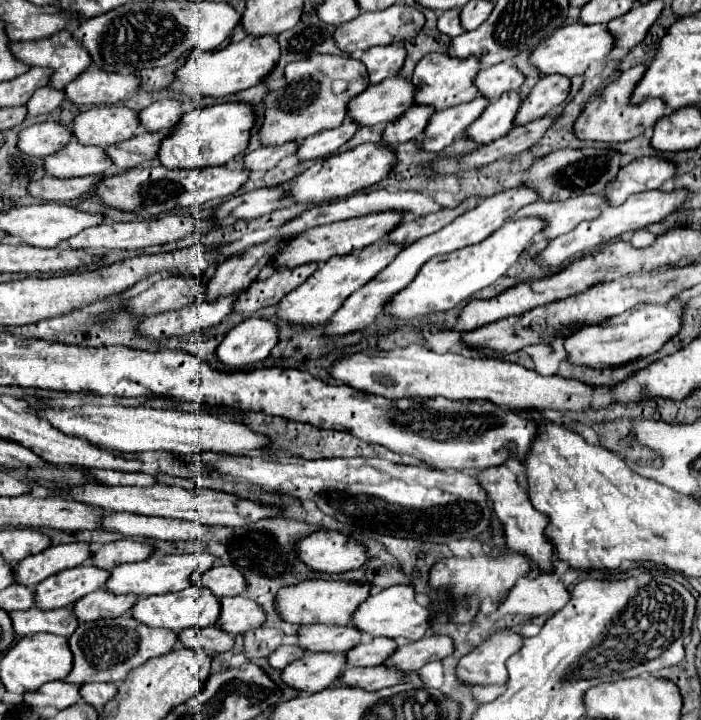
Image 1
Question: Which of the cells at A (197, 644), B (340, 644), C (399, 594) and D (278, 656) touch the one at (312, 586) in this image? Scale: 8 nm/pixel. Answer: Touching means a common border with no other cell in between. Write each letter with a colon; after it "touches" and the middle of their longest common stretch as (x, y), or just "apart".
A: apart
B: touches (324, 623)
C: touches (356, 608)
D: apart

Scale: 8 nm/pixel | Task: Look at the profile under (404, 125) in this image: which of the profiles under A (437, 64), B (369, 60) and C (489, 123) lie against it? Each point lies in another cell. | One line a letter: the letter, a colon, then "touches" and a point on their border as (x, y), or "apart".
A: touches (425, 105)
B: apart
C: apart

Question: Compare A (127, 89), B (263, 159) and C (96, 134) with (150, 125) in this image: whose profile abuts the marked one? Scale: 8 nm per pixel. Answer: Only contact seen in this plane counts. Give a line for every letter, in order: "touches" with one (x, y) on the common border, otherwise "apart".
A: apart
B: apart
C: touches (138, 120)

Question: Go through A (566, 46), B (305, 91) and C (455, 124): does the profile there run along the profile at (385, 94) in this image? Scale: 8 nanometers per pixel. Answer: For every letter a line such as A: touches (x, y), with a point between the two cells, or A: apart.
A: apart
B: touches (352, 98)
C: apart

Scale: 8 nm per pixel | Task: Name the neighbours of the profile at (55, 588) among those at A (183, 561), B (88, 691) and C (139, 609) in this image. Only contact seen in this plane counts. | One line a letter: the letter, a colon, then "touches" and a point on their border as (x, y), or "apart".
A: touches (106, 580)
B: apart
C: apart

